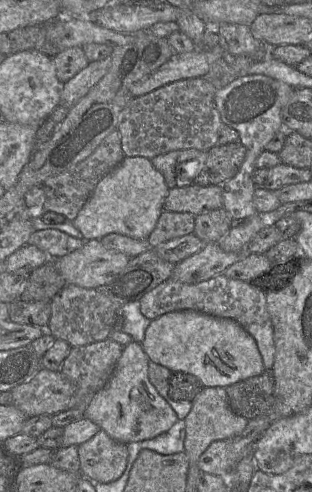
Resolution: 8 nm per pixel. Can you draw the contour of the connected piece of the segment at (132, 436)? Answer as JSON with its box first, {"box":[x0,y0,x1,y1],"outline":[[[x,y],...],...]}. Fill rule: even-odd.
{"box":[84,341,178,444],"outline":[[[132,341],[124,346],[122,354],[107,384],[94,395],[84,412],[84,418],[97,424],[100,430],[105,431],[111,438],[118,442],[129,444],[131,442],[152,439],[168,431],[178,421],[174,410],[149,381],[149,361],[140,343]]]}

